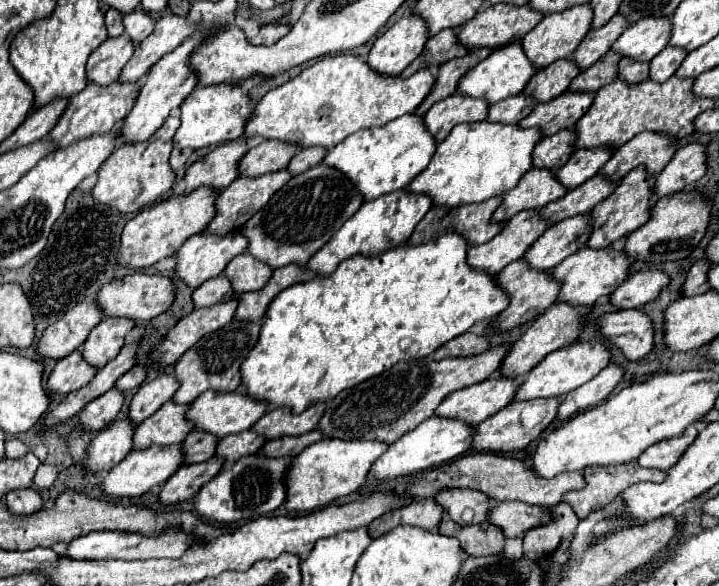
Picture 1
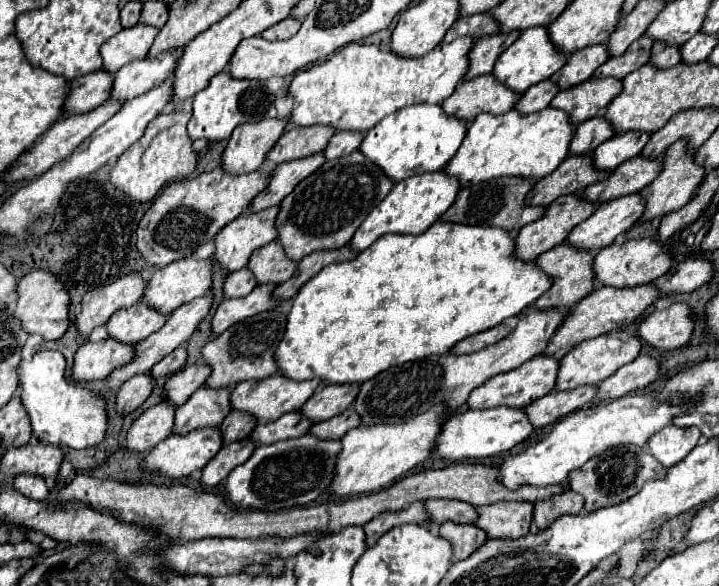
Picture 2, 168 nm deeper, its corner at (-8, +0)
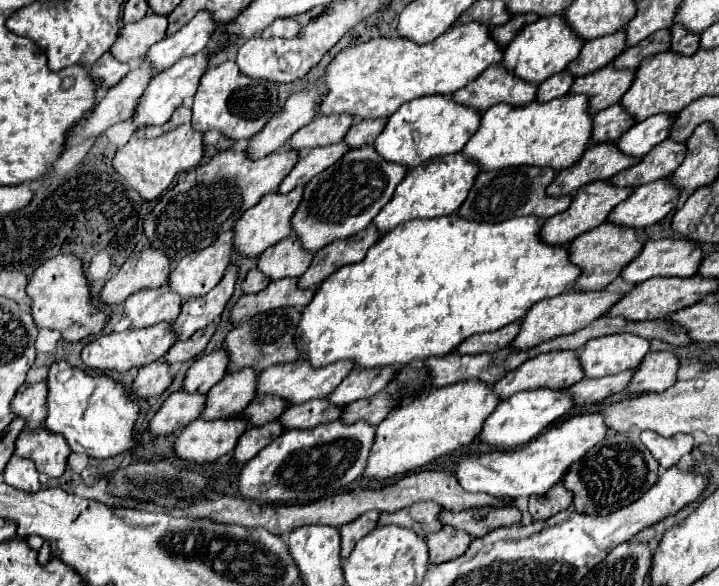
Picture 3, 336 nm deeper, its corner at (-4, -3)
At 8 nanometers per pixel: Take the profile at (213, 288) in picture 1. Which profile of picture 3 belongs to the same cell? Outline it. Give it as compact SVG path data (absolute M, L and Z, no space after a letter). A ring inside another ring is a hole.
M258 268L250 270L250 272L246 274L244 282L242 282L242 290L244 290L244 294L260 292L260 290L264 290L264 286L268 286L268 278L260 276L260 270L258 270Z

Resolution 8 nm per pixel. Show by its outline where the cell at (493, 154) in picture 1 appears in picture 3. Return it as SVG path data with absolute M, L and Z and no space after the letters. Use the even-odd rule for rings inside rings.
M584 96L556 98L548 104L530 102L526 106L514 106L514 108L508 104L496 104L482 114L480 126L476 134L472 134L470 142L464 146L462 154L464 158L470 158L470 162L478 164L482 172L510 168L510 166L540 166L540 168L548 166L548 168L560 170L560 168L572 166L586 150L590 142L590 126L592 126L592 116L588 114L588 104Z

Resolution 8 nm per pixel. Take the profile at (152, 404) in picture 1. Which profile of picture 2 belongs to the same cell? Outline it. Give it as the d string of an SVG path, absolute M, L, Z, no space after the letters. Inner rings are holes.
M196 361L194 365L188 365L188 367L180 369L178 373L174 373L168 379L166 389L164 389L164 397L170 399L176 405L186 403L190 399L190 395L206 383L210 371L212 369L202 361Z

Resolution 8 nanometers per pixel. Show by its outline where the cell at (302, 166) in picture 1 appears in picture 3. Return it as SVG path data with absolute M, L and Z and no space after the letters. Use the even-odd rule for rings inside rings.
M386 120L380 122L354 122L348 130L348 134L344 136L344 144L348 148L360 148L366 144L372 144L376 140L376 134L380 134L380 130L384 128Z

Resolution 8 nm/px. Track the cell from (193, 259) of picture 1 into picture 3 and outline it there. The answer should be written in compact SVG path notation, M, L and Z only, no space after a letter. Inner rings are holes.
M302 186L294 188L288 194L266 194L256 206L252 206L250 210L246 210L232 226L232 234L234 234L234 250L242 256L248 258L256 258L258 254L262 254L264 248L280 242L282 238L290 236L290 226L288 226L288 218L292 218L298 202L300 202L300 194L302 194Z

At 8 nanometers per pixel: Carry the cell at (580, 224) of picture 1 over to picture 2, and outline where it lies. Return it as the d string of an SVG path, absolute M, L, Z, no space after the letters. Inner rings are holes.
M638 193L628 197L612 199L602 203L596 213L582 221L566 239L566 243L576 245L578 249L600 251L600 247L608 247L614 243L616 235L626 233L634 227L644 213L644 199Z

